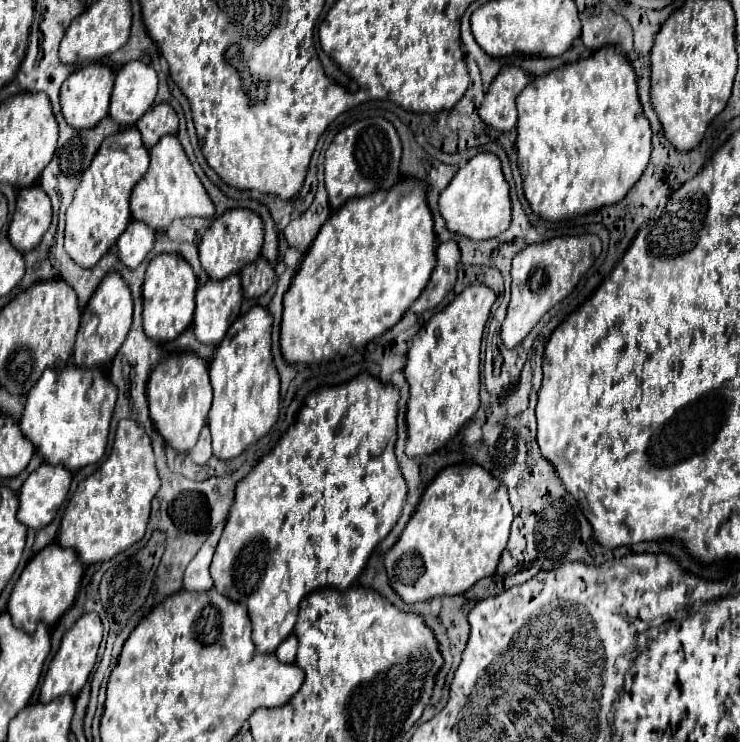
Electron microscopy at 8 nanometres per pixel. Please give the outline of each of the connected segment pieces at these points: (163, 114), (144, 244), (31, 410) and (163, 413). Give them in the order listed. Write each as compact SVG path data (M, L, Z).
M158 104L150 108L138 122L136 128L142 134L142 142L146 148L152 148L162 136L176 134L178 130L178 116L170 104Z
M132 220L124 234L118 238L116 246L120 262L134 270L154 246L154 230L150 230L144 222Z
M68 366L56 374L54 384L52 370L46 370L40 382L28 392L20 430L44 456L46 464L64 464L74 472L104 456L114 402L116 386L112 386L100 368Z
M180 352L172 358L162 360L150 374L148 388L150 418L168 446L176 452L188 452L196 446L206 414L212 404L212 386L208 378L208 364L194 352Z

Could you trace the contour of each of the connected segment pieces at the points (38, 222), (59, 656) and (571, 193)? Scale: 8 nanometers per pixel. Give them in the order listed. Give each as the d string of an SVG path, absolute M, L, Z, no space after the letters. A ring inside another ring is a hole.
M40 186L20 190L16 210L8 228L8 238L12 246L16 246L16 250L20 252L34 250L48 230L50 220L52 208L48 194L44 194Z
M84 614L76 620L76 624L64 634L60 650L56 652L56 656L52 658L48 672L44 676L42 688L40 688L40 702L50 702L54 698L58 698L60 694L72 694L76 696L82 686L86 684L94 664L96 664L96 656L98 656L98 648L102 642L102 622L98 618L98 614Z
M604 46L586 60L566 64L544 76L536 76L518 96L518 168L522 174L524 196L532 212L544 220L576 218L620 202L638 182L650 160L650 124L638 100L636 74L614 46Z

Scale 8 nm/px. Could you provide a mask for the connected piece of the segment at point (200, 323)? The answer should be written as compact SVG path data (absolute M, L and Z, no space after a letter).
M236 274L224 280L208 280L196 292L194 332L204 344L220 344L230 324L238 318L242 304L240 278Z

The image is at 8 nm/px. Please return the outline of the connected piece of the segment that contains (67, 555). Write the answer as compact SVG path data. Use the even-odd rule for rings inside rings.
M52 542L50 546L40 550L28 562L10 594L8 612L12 616L12 622L26 632L32 632L36 622L44 622L52 628L60 620L60 616L74 604L84 570L86 566L80 562L72 548L62 548L58 542Z

